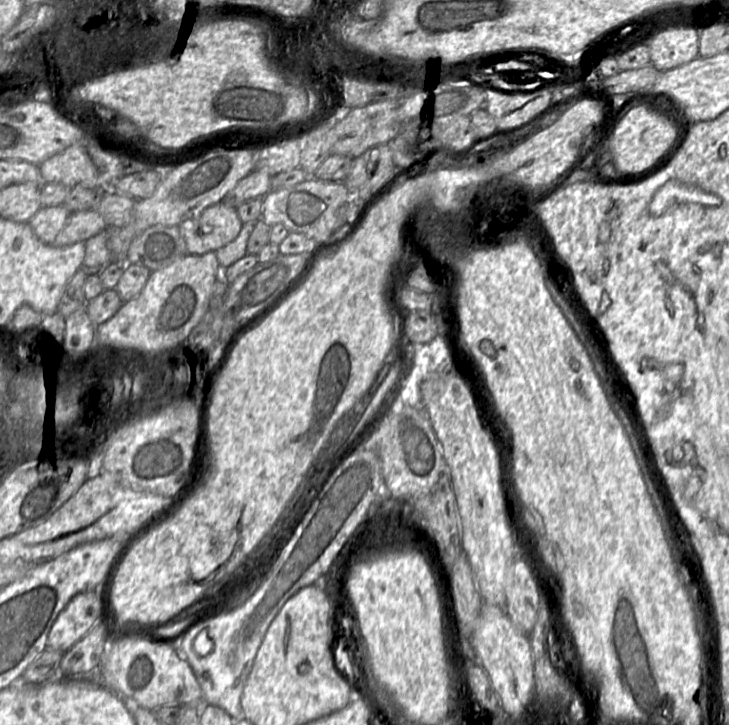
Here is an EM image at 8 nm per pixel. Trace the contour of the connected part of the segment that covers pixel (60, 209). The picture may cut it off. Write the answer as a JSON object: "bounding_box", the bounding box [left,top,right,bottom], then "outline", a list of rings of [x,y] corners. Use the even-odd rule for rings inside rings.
{"bounding_box":[28,205,70,244],"outline":[[[63,205],[41,207],[28,224],[41,242],[52,244],[70,215]]]}

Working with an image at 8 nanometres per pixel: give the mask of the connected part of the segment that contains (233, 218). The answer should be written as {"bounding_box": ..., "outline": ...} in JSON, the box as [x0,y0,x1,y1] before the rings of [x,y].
{"bounding_box":[178,202,242,255],"outline":[[[220,202],[207,207],[197,218],[190,218],[178,225],[188,254],[202,255],[234,240],[242,221],[235,207]]]}

